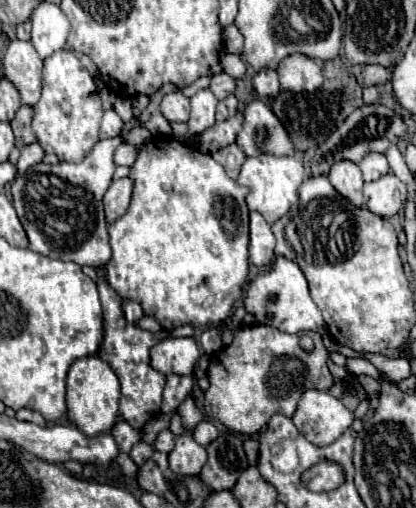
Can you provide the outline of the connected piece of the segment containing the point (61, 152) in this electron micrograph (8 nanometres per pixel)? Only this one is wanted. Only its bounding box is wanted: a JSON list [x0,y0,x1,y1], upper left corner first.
[32,49,102,163]

